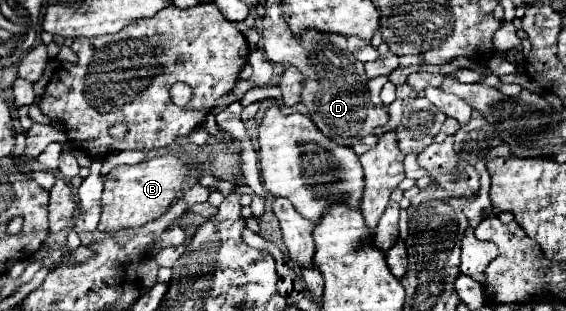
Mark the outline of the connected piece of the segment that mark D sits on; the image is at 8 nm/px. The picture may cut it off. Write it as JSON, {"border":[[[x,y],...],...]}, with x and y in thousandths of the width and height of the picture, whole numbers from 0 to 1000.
{"border":[[[466,58],[463,129],[470,186],[477,199],[519,212],[541,244],[541,270],[534,283],[534,334],[544,347],[544,367],[565,424],[583,450],[622,469],[625,450],[643,444],[657,424],[657,412],[686,392],[678,347],[654,328],[654,251],[643,232],[643,206],[615,167],[608,116],[587,116],[555,96],[544,96],[534,116],[519,116],[502,58]]]}

